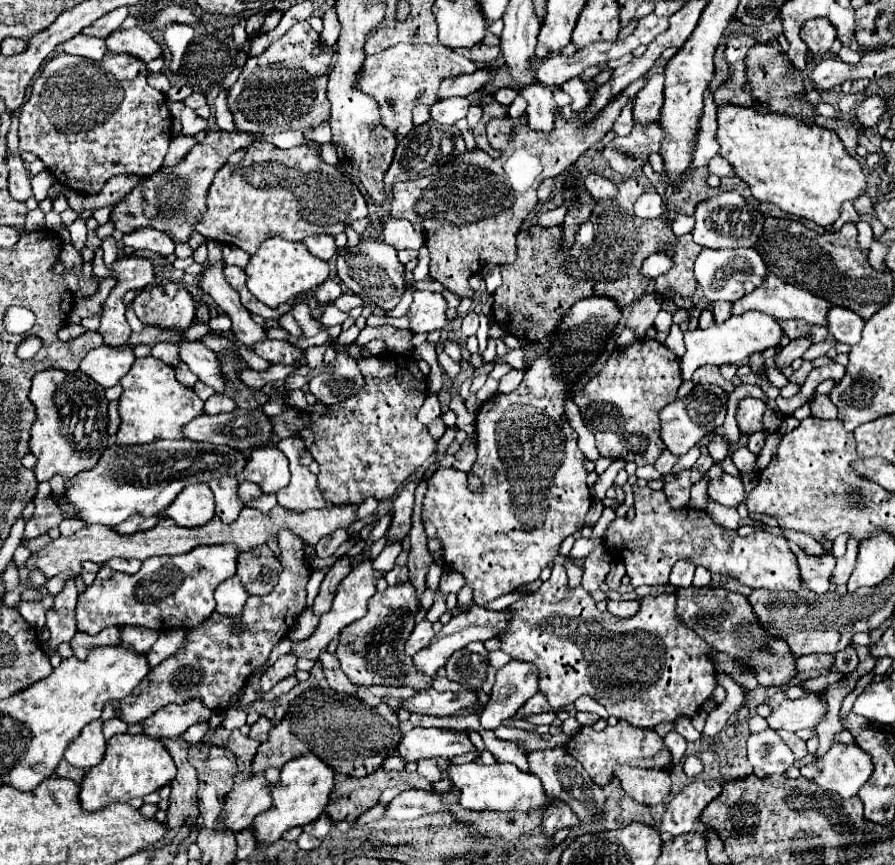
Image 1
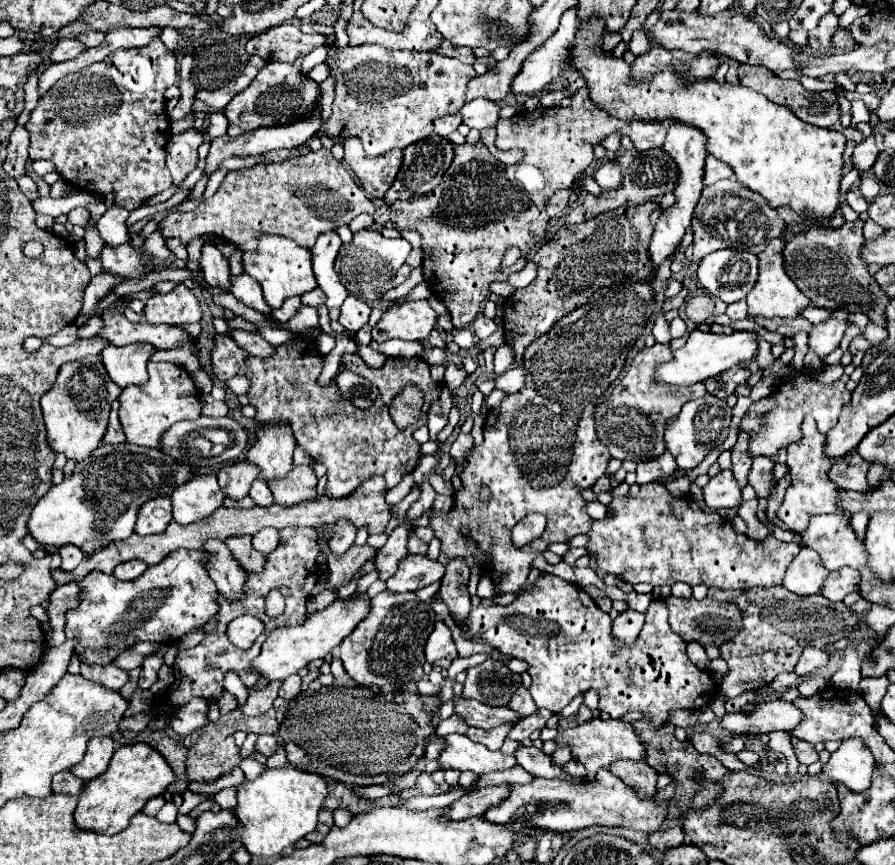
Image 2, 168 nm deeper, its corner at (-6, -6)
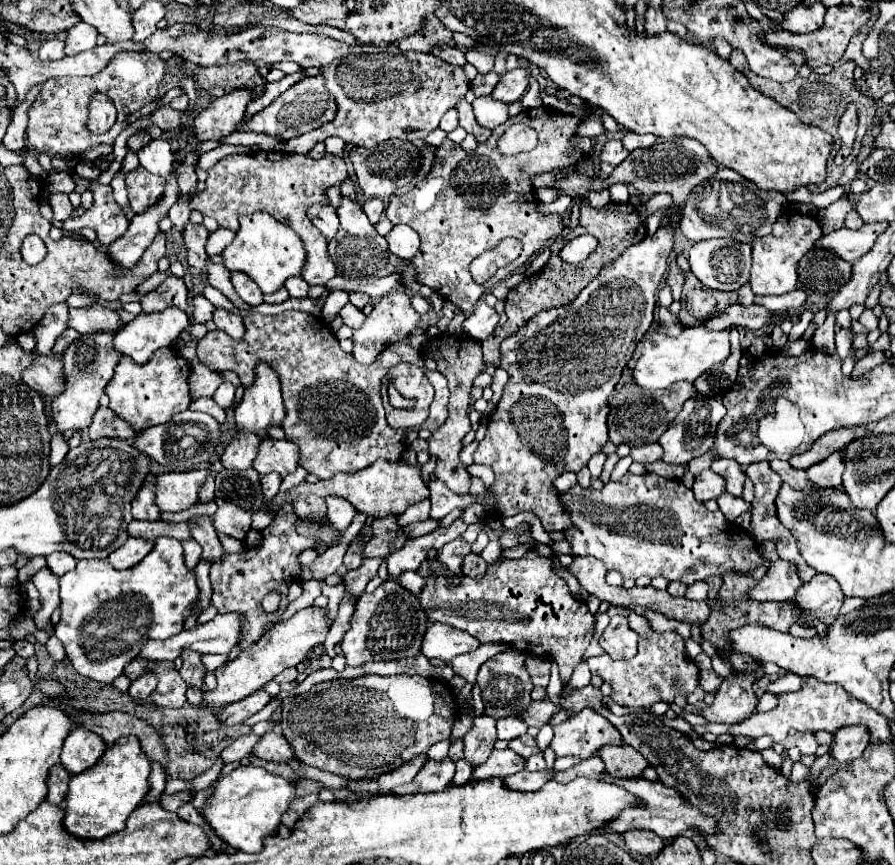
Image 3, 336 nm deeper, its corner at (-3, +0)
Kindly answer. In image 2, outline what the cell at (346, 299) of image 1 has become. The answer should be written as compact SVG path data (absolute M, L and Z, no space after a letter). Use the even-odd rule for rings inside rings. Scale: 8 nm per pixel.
M351 295L343 301L341 309L345 309L345 329L349 329L349 331L361 329L367 323L369 313L371 313L371 309L367 307L365 301L351 297Z

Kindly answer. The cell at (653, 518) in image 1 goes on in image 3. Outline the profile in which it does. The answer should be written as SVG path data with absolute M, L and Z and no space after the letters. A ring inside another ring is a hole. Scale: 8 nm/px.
M626 473L618 481L608 481L600 491L574 485L566 493L560 493L560 503L572 519L572 527L564 531L564 539L572 547L572 557L596 557L608 571L618 571L624 579L638 579L646 575L692 585L726 571L750 571L758 565L770 567L770 561L760 557L754 539L744 529L734 523L726 523L720 511L708 511L694 499L692 489L684 487L678 479Z

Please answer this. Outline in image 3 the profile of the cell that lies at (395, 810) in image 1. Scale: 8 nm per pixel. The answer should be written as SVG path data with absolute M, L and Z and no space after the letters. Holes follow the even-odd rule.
M520 771L518 775L510 775L504 779L504 785L516 791L538 791L544 783L548 783L552 779L552 771Z

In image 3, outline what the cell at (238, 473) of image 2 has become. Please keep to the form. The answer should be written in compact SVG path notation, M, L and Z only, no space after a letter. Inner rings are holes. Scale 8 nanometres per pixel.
M236 435L230 445L226 445L224 455L222 455L222 465L226 469L248 469L252 467L252 461L258 453L258 443L256 435Z

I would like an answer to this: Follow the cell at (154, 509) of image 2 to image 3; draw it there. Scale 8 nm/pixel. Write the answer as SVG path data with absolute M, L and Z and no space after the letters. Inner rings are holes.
M154 475L144 481L144 487L140 487L136 499L132 501L132 517L134 519L146 519L156 521L160 517L160 509L154 505Z

